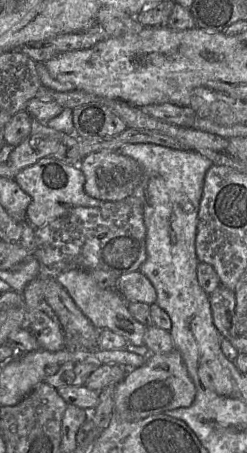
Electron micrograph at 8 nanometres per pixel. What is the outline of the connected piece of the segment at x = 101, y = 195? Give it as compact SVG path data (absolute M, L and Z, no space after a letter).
M118 151L91 153L80 161L79 168L85 176L84 191L100 201L119 201L132 195L143 175L136 160Z

